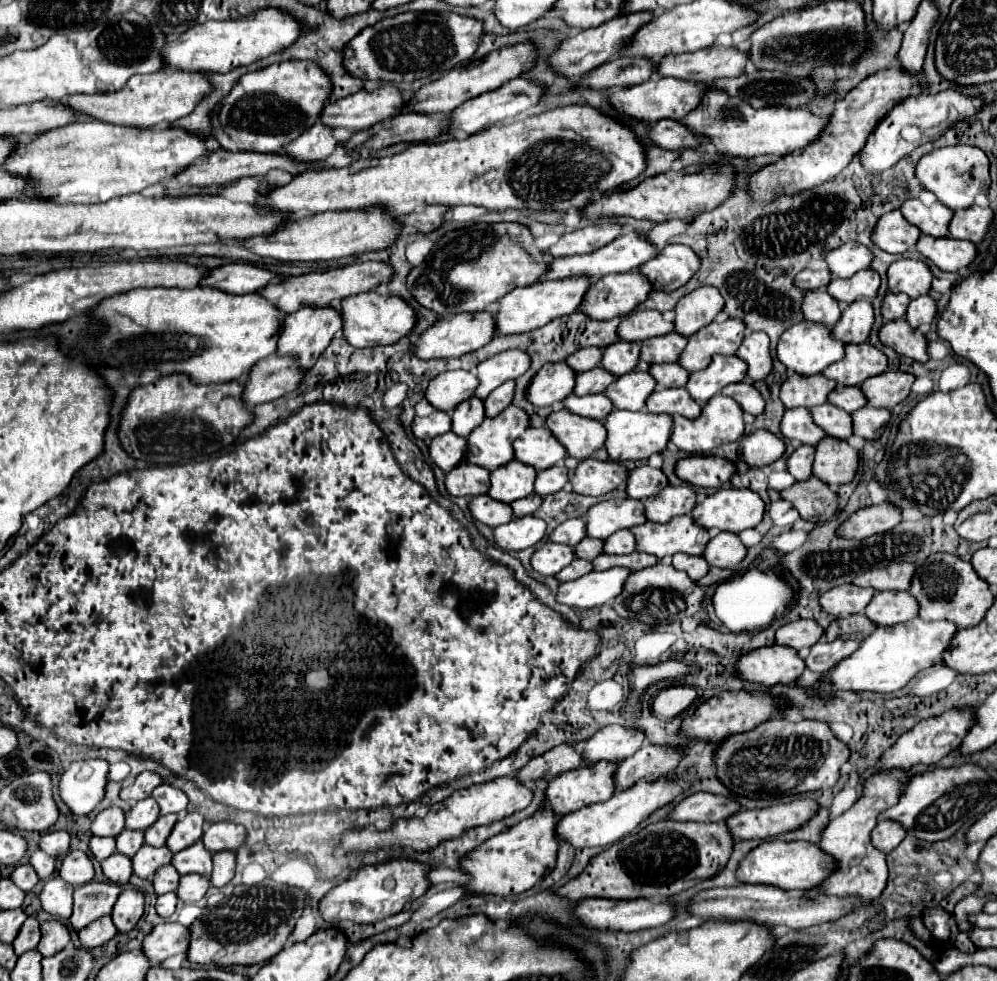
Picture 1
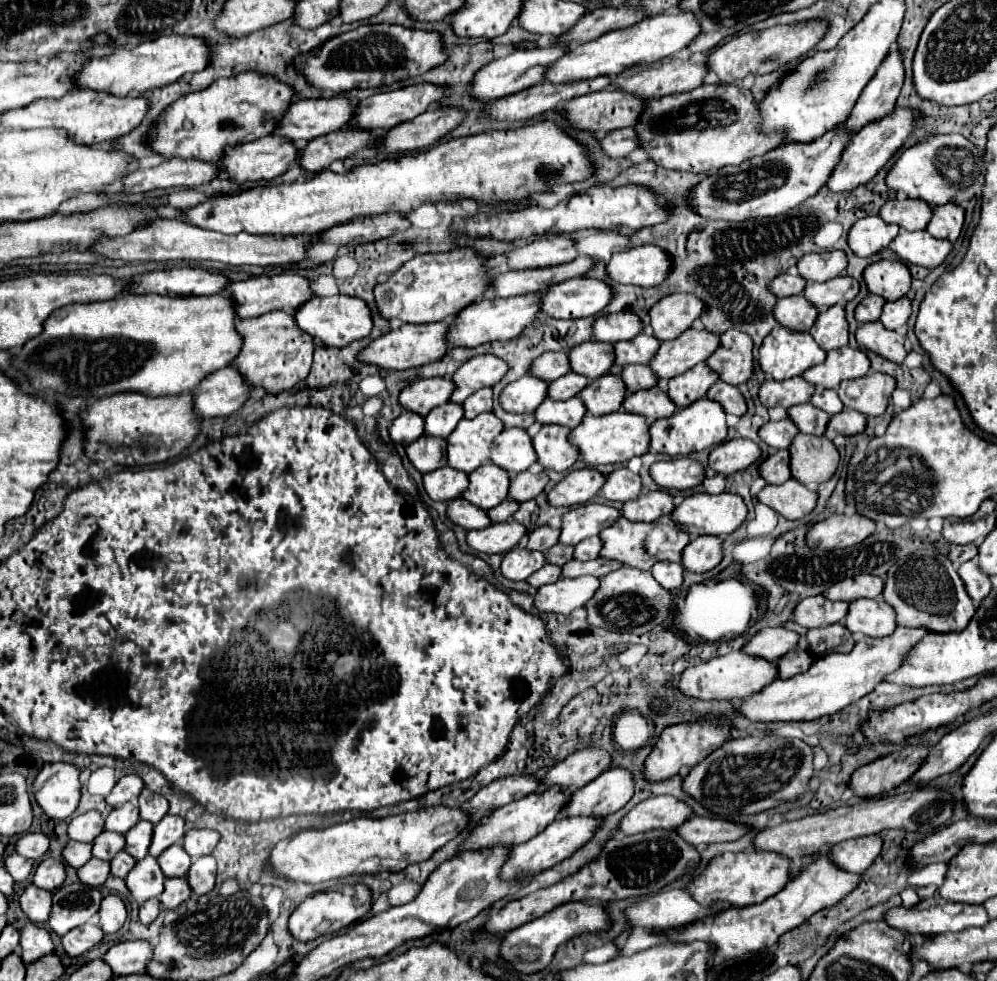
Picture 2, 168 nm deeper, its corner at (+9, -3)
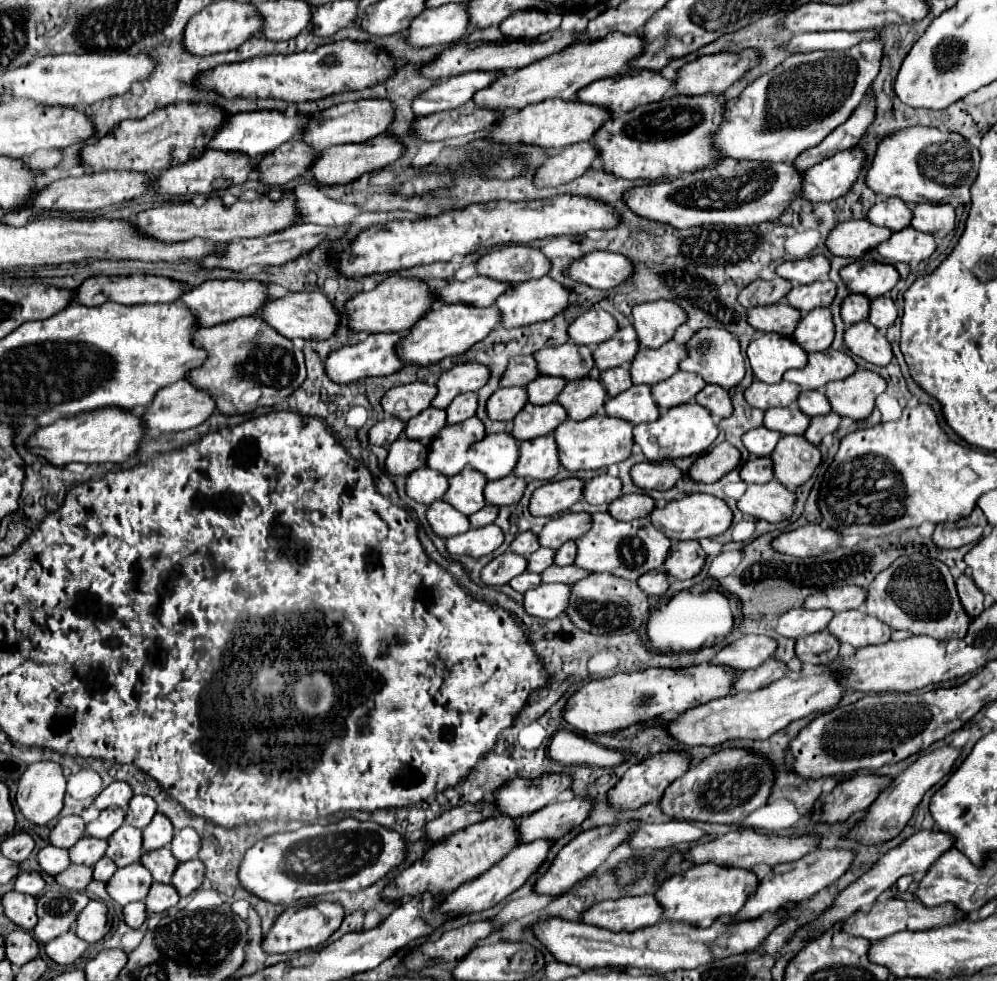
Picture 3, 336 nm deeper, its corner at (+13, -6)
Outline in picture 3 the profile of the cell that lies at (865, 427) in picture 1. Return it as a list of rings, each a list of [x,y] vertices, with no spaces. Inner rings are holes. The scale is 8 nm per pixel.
[[[829,413],[829,415],[817,415],[811,419],[807,431],[805,431],[805,439],[813,445],[819,445],[821,437],[827,435],[827,433],[833,433],[837,427],[839,427],[839,421],[841,417],[837,413]]]

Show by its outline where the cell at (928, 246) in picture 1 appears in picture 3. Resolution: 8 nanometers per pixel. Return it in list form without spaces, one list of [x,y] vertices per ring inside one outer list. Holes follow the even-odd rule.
[[[905,227],[893,233],[885,243],[879,243],[877,253],[887,261],[919,263],[929,259],[935,247],[937,245],[931,235],[925,235],[913,227]]]

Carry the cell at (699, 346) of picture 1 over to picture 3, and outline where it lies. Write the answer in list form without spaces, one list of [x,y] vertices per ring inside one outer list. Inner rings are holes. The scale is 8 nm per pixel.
[[[669,341],[659,349],[639,349],[629,373],[633,385],[655,385],[677,373],[681,359],[685,359],[685,345]]]

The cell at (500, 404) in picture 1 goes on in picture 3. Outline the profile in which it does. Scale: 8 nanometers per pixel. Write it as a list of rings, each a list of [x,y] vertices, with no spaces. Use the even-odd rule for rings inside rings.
[[[463,393],[451,401],[451,405],[445,409],[447,423],[455,425],[469,417],[473,417],[477,411],[477,393]]]

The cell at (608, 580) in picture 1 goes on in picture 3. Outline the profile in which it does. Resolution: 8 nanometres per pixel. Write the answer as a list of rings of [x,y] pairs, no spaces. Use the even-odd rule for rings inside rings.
[[[541,583],[541,587],[529,589],[523,597],[523,607],[529,615],[539,617],[539,619],[555,619],[559,617],[559,613],[565,611],[567,603],[569,603],[569,587],[563,583],[553,583],[553,585],[545,585]]]

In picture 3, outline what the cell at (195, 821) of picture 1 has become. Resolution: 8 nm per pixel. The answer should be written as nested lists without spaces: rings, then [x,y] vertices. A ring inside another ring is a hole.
[[[157,813],[151,823],[143,829],[143,851],[153,851],[169,845],[173,839],[173,825],[171,821]]]

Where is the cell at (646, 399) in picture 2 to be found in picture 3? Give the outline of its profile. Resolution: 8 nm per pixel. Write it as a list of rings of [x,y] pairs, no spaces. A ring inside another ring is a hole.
[[[633,385],[625,393],[617,397],[609,397],[603,407],[609,417],[625,419],[633,425],[647,423],[659,417],[659,407],[653,401],[651,389],[647,385]]]

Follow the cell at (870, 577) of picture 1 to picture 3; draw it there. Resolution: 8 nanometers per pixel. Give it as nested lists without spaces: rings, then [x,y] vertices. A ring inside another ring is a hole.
[[[839,587],[829,591],[819,591],[805,599],[805,609],[831,609],[833,613],[859,609],[865,603],[865,591],[861,587]]]

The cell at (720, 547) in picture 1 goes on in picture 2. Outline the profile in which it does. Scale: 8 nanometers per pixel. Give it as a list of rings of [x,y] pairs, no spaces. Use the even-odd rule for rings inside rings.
[[[697,536],[683,550],[681,564],[691,572],[709,572],[723,560],[723,540],[717,536]]]

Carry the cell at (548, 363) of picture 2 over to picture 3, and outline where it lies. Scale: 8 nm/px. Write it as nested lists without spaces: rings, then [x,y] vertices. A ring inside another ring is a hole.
[[[519,355],[517,359],[509,361],[509,367],[501,375],[501,387],[513,387],[513,385],[527,385],[537,377],[537,365],[535,359],[529,355]]]

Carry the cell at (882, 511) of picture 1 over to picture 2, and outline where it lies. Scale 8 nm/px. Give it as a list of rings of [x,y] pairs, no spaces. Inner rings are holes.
[[[835,514],[817,522],[807,532],[807,544],[811,548],[821,548],[821,550],[847,548],[869,538],[873,532],[875,532],[875,522],[865,516]]]

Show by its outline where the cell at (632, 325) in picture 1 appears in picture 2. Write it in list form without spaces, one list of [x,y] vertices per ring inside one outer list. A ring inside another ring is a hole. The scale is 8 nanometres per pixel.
[[[619,312],[597,318],[593,324],[593,338],[599,342],[621,342],[631,340],[643,332],[643,322],[633,312]]]

